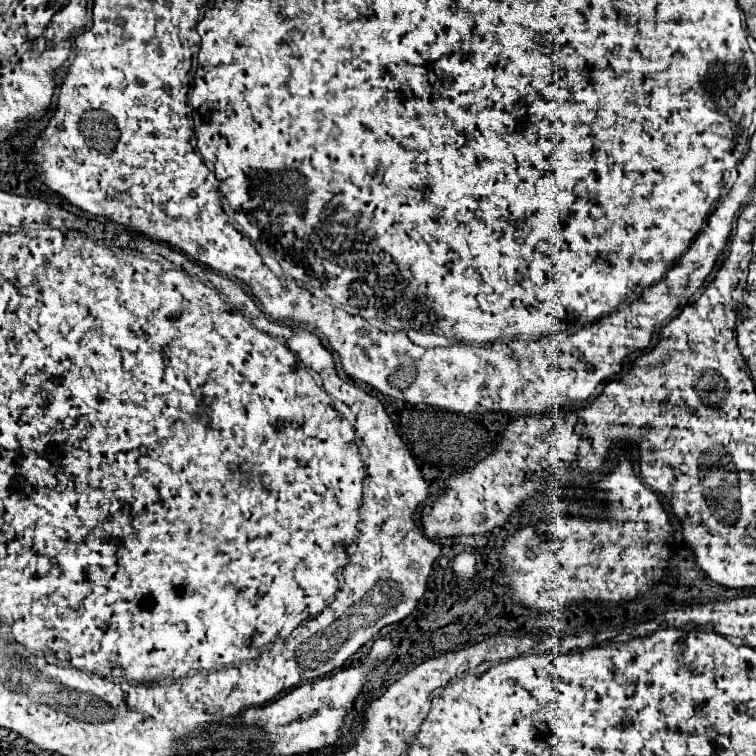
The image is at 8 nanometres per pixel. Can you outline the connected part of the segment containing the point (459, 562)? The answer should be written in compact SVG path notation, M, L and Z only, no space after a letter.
M463 551L463 553L455 555L455 559L453 559L453 571L455 571L457 581L471 579L475 575L475 557L473 557L473 553Z

